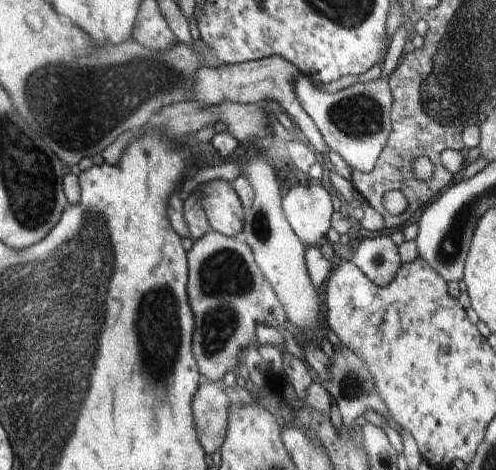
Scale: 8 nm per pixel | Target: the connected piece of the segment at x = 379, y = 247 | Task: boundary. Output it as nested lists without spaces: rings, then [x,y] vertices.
[[[390,236],[363,239],[352,262],[377,285],[391,283],[401,267],[399,246]]]

